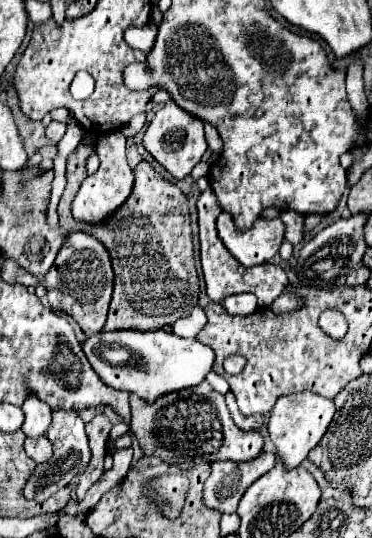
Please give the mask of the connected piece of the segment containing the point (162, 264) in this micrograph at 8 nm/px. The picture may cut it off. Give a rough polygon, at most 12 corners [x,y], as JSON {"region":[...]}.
{"region":[[90,134],[68,156],[59,221],[110,252],[102,330],[158,330],[198,304],[188,200],[148,162],[100,226],[71,200]]}

